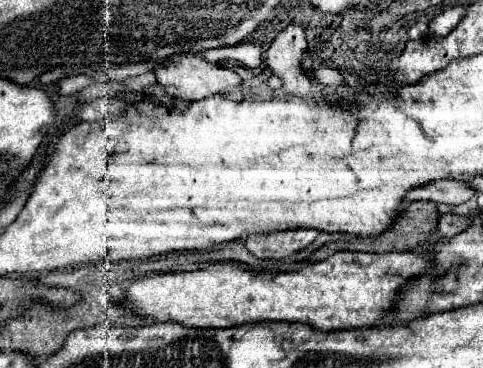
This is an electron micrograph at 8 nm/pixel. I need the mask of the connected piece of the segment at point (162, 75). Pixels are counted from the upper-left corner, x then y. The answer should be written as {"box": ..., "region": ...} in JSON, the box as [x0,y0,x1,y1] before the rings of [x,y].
{"box":[154,53,242,101],"region":[[[182,53],[172,57],[172,63],[168,67],[160,67],[154,71],[158,77],[158,83],[164,87],[164,91],[174,99],[188,99],[188,101],[200,101],[212,95],[224,95],[232,91],[234,87],[242,85],[242,79],[236,71],[226,69],[216,63],[208,63],[192,53]]]}

